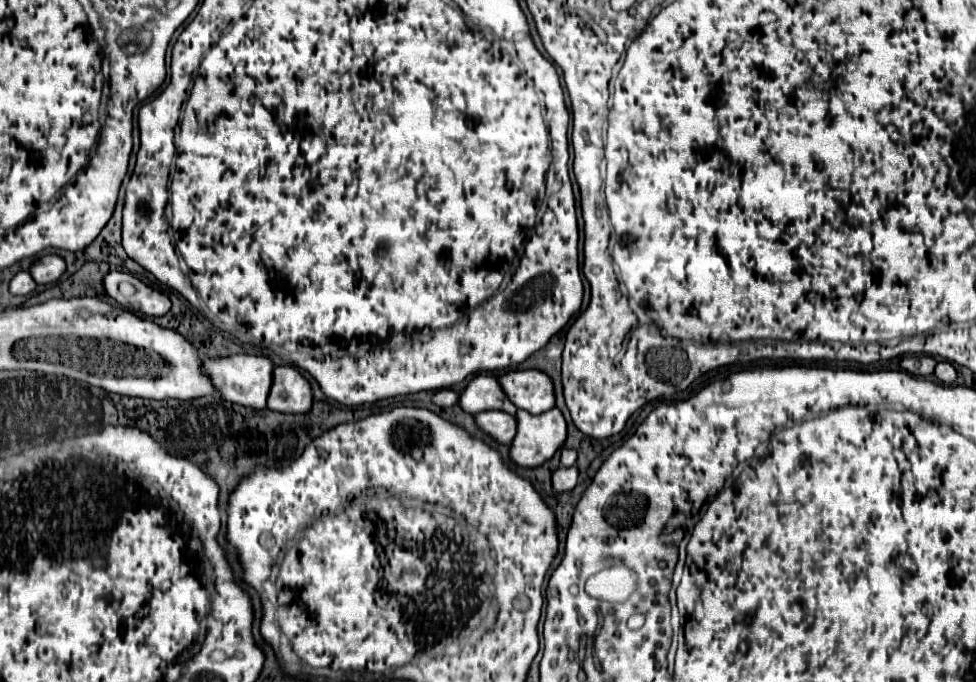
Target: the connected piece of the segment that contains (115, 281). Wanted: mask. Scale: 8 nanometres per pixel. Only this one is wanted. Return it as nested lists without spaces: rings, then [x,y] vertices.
[[[109,272],[103,278],[103,288],[107,296],[117,300],[129,312],[139,312],[155,318],[167,314],[171,308],[171,302],[165,294],[153,290],[127,272]]]

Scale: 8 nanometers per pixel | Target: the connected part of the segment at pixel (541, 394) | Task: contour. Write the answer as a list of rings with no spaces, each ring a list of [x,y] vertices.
[[[515,370],[499,376],[509,400],[531,414],[543,414],[555,406],[553,380],[541,370]]]

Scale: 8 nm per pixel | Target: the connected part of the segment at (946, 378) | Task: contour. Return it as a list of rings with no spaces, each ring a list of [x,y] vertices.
[[[939,362],[937,366],[935,366],[935,378],[937,380],[941,380],[943,384],[953,384],[955,382],[955,378],[957,378],[957,372],[955,372],[955,368],[949,364],[949,362]]]

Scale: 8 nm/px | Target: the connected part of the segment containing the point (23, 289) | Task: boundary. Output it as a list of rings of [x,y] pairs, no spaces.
[[[19,272],[19,274],[15,274],[13,276],[13,280],[11,280],[11,284],[9,284],[9,290],[11,290],[11,294],[15,294],[15,296],[27,296],[27,294],[31,294],[33,290],[35,290],[35,282],[33,282],[33,278],[29,276],[29,272]]]

